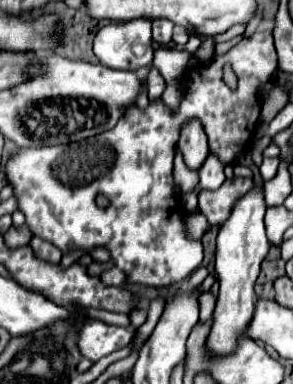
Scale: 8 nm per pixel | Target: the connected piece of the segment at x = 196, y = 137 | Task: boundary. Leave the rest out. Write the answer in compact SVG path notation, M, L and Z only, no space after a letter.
M197 121L185 123L185 127L181 131L181 139L179 139L179 151L183 155L185 165L193 171L199 171L201 165L205 163L205 159L209 155L207 135L201 129L201 125L197 125Z

